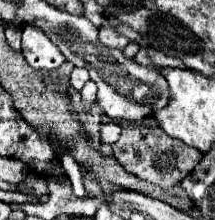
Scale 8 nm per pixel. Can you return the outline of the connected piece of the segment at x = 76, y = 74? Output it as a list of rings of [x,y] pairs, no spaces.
[[[73,68],[71,72],[71,78],[69,78],[69,84],[71,88],[75,90],[81,90],[85,86],[85,82],[89,80],[89,72],[87,70],[81,70],[81,68]]]

